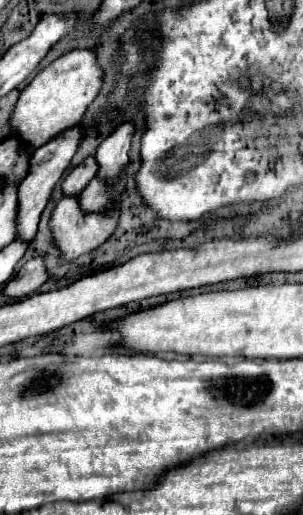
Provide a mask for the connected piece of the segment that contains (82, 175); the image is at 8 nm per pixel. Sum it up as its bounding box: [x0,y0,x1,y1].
[61,157,97,197]

